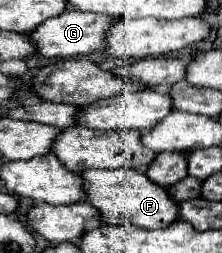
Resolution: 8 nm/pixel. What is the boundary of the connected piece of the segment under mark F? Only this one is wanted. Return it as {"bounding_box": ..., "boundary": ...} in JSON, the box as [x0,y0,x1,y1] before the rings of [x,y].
{"bounding_box":[85,168,179,228],"boundary":[[[135,168],[117,170],[85,170],[87,202],[101,212],[101,220],[107,224],[133,224],[137,228],[167,228],[179,220],[179,204],[167,194],[167,188],[155,186],[145,172]]]}

